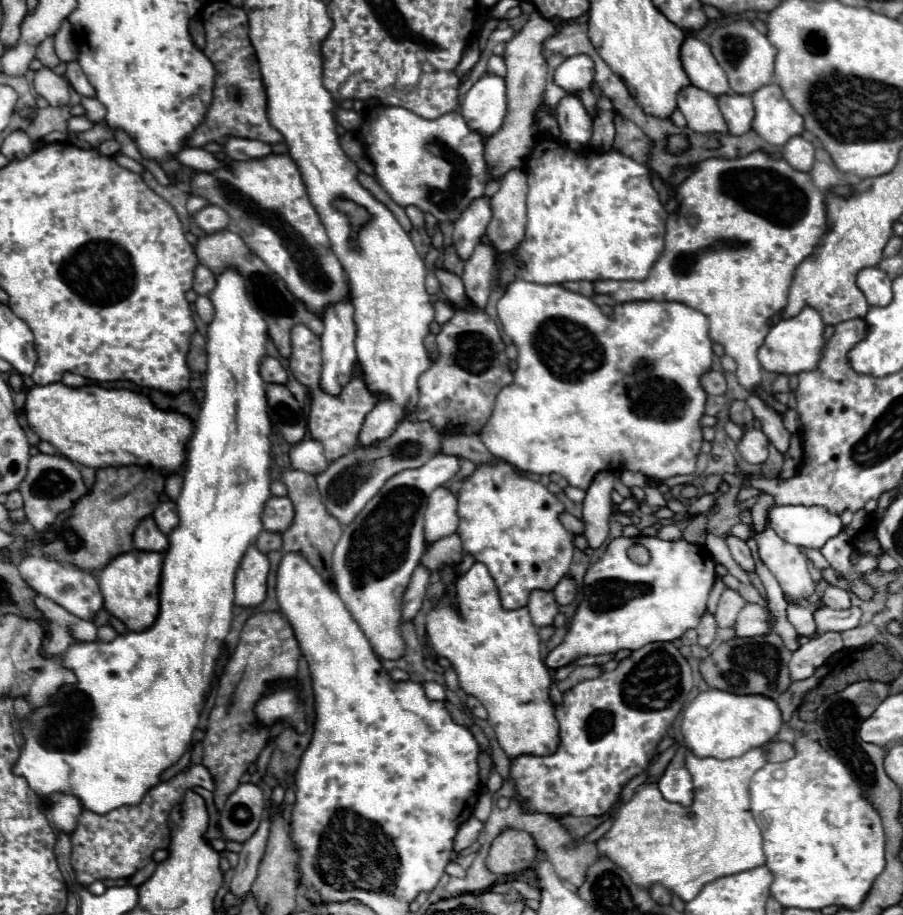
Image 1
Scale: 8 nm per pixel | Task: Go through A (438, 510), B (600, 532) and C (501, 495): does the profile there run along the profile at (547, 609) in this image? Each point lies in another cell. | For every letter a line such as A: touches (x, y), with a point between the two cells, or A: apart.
A: apart
B: apart
C: touches (536, 589)

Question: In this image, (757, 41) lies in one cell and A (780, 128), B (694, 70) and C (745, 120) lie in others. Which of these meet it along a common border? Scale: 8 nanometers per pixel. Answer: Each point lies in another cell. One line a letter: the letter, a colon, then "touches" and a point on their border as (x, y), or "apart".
A: touches (760, 87)
B: touches (719, 65)
C: touches (740, 93)

